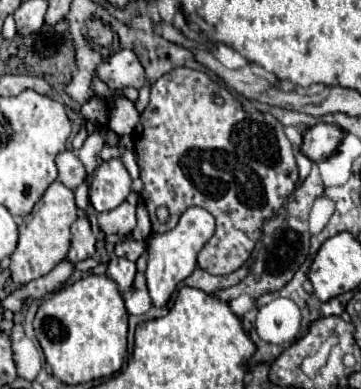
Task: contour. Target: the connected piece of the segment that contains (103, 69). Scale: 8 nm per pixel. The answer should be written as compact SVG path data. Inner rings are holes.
M122 49L102 61L98 67L98 77L110 87L110 89L122 89L122 87L136 87L140 89L146 83L144 69L130 49Z

